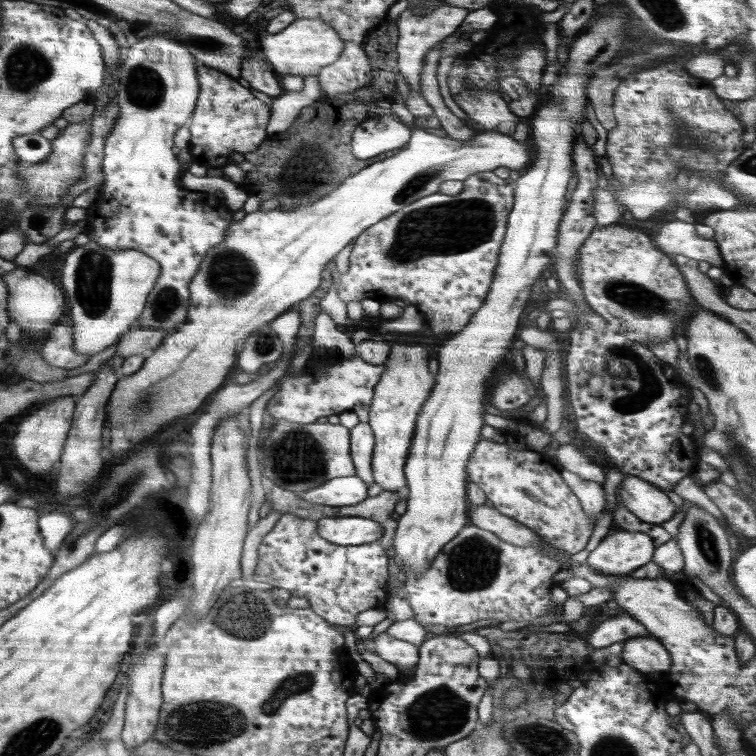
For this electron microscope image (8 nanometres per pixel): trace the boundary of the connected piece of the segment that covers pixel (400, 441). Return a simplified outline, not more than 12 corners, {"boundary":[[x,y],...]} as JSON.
{"boundary":[[391,344],[374,387],[373,479],[406,489],[415,422],[435,385],[424,346]]}

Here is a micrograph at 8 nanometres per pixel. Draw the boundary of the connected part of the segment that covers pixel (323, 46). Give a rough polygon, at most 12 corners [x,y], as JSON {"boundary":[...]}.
{"boundary":[[321,18],[262,42],[278,75],[317,76],[345,44]]}

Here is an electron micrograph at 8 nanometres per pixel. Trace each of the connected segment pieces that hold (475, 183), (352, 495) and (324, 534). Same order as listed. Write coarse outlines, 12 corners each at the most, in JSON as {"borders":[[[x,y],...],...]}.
{"borders":[[[480,171],[353,241],[338,296],[434,334],[487,297],[515,197]],[[358,475],[332,478],[300,494],[306,502],[352,506],[368,497]],[[361,516],[321,518],[317,533],[340,546],[377,542],[379,523]]]}

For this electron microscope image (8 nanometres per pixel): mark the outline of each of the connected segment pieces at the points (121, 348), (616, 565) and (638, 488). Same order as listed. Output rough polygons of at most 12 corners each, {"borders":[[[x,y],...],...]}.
{"borders":[[[157,328],[129,330],[117,342],[124,359],[148,355],[167,332]],[[643,532],[606,535],[586,559],[592,571],[628,576],[652,561]],[[624,475],[618,496],[644,522],[664,525],[672,495]]]}

